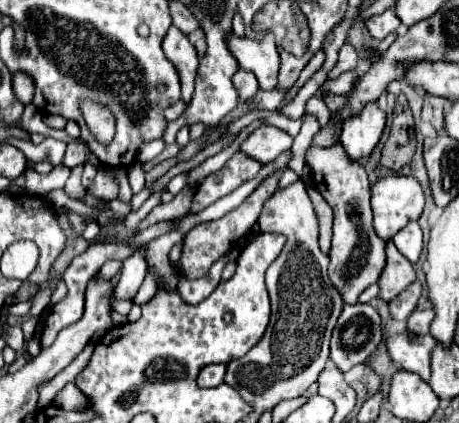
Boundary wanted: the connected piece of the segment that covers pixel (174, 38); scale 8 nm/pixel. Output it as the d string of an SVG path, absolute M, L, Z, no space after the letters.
M169 27L167 35L163 39L163 51L165 51L165 57L175 65L175 69L179 73L179 79L181 79L181 99L185 103L189 103L191 95L193 95L197 65L199 65L197 51L189 43L189 39L177 27Z

